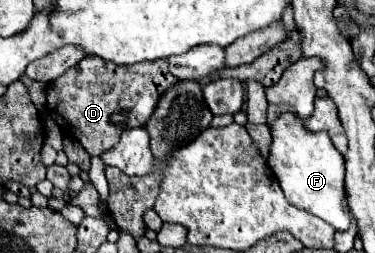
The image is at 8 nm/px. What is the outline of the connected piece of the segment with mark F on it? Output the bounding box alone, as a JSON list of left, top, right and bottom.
[268,112,356,230]

